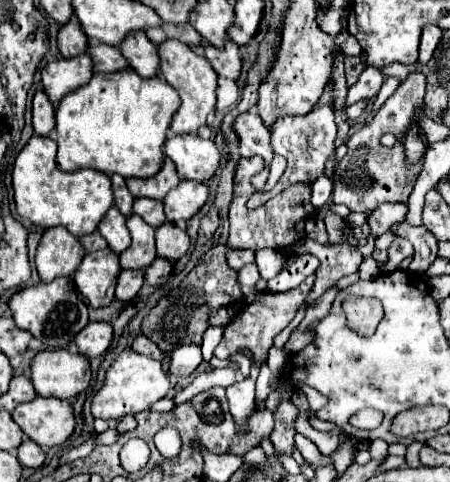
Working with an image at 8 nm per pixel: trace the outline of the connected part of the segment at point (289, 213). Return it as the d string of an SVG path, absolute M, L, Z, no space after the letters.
M241 157L235 167L235 179L233 179L233 201L229 205L229 247L235 249L287 249L297 235L305 231L305 221L315 215L315 207L311 205L311 183L303 185L291 185L285 191L281 191L277 197L269 199L257 209L247 209L247 199L255 193L251 185L251 177L259 173L263 167L261 157Z

